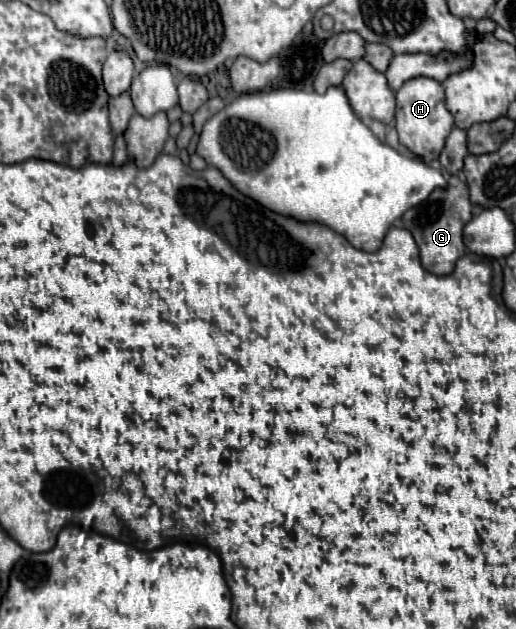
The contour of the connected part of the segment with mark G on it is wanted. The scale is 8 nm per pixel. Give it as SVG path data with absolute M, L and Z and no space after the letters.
M450 177L448 189L436 189L422 205L408 209L402 217L402 227L408 229L420 249L420 259L426 271L434 275L450 275L454 271L456 261L466 253L462 243L462 227L464 219L472 217L472 203L468 209L468 189L466 183L458 177Z

